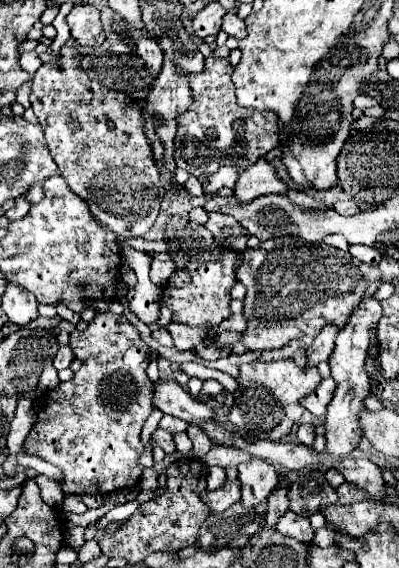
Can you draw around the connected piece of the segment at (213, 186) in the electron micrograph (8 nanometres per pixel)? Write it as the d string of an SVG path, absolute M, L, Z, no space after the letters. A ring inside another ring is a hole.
M221 167L217 173L213 173L213 177L209 177L209 183L205 185L205 193L211 193L211 191L217 191L221 187L233 187L237 177L241 175L243 169L237 169L237 167Z

